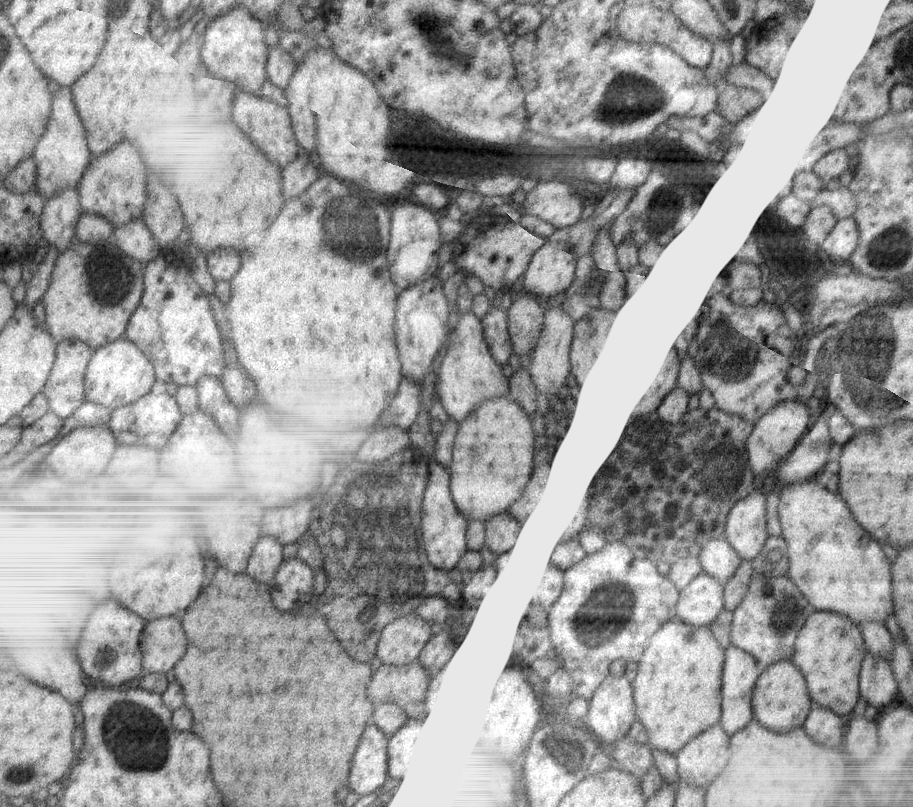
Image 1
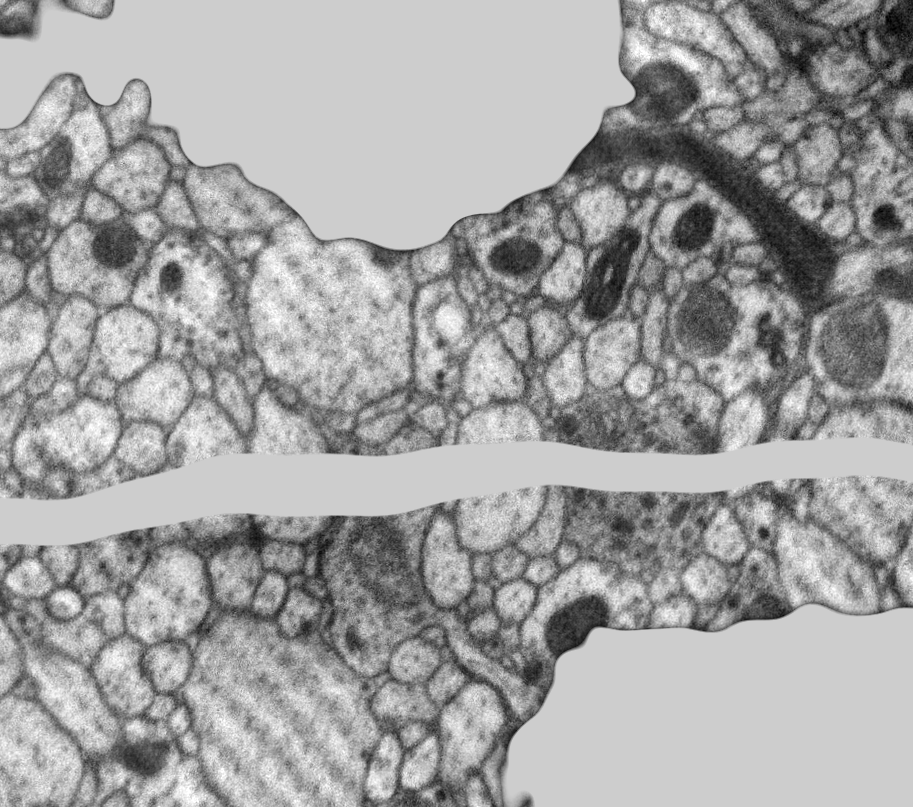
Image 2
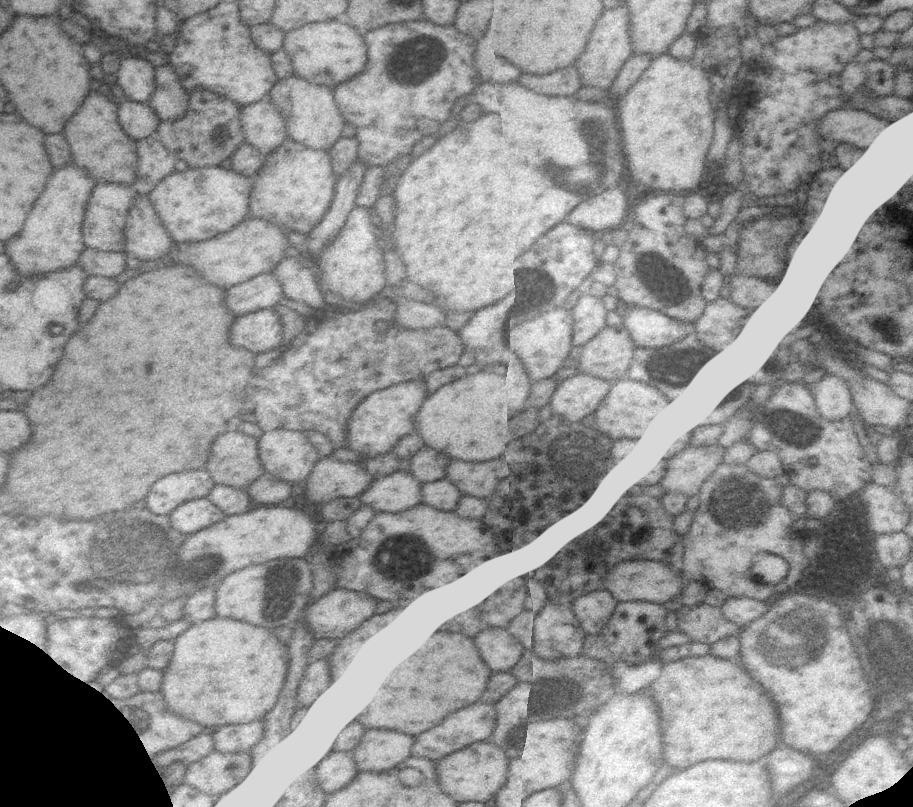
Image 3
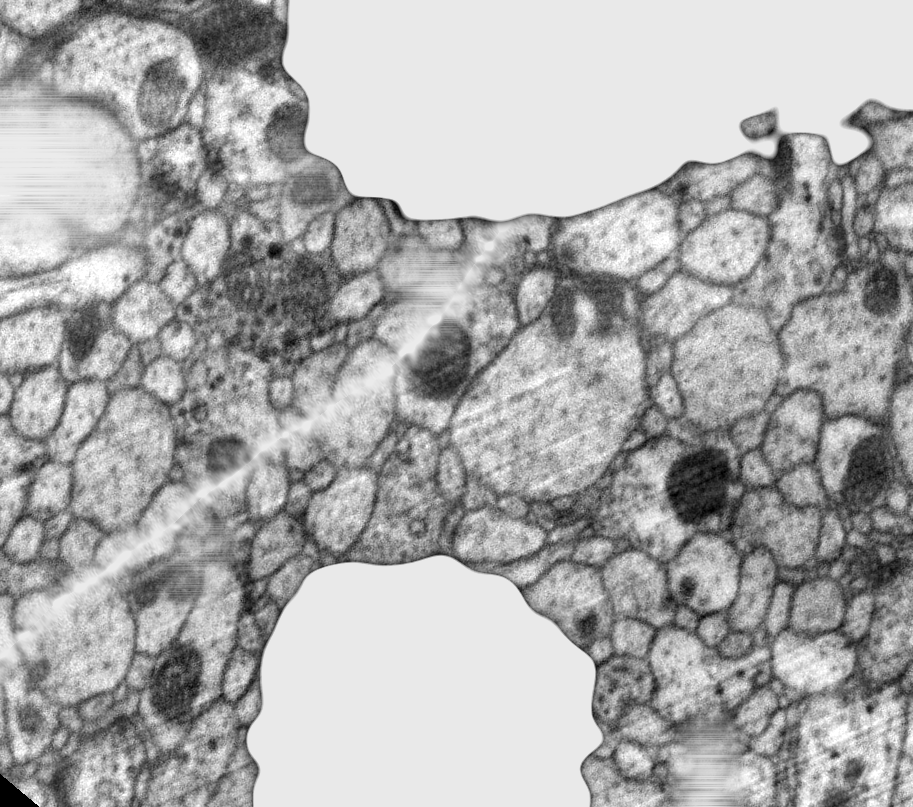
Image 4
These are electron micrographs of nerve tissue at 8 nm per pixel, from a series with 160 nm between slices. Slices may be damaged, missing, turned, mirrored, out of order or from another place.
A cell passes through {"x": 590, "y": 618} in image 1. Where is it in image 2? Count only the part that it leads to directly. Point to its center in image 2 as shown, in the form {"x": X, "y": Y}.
{"x": 589, "y": 613}

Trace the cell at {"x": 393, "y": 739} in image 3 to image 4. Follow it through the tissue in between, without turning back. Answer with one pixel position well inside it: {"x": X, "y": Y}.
{"x": 50, "y": 493}

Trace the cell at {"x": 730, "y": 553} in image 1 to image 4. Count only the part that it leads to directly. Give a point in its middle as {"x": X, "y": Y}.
{"x": 143, "y": 311}

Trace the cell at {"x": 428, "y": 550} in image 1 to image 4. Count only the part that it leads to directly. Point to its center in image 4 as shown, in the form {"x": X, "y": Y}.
{"x": 335, "y": 518}

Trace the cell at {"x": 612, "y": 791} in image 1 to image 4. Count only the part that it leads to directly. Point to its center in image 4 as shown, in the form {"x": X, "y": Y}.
{"x": 81, "y": 641}

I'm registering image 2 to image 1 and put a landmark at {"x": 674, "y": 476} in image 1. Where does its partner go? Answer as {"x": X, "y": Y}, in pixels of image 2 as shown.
{"x": 643, "y": 444}

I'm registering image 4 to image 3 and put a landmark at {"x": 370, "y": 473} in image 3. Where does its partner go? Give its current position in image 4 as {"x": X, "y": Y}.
{"x": 297, "y": 502}

